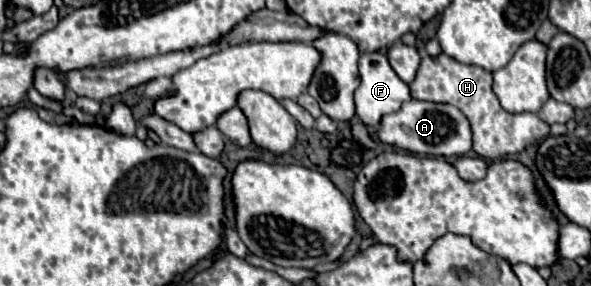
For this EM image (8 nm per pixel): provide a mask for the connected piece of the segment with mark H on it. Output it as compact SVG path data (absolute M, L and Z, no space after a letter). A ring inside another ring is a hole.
M426 54L422 58L418 74L414 82L410 84L410 94L416 100L444 102L444 104L452 104L460 108L472 126L474 152L480 158L498 160L502 156L526 150L528 146L536 146L546 136L550 136L550 126L544 120L540 120L538 114L532 114L532 112L512 114L500 106L498 96L492 92L492 72L490 70L456 62L454 58L446 54L438 54L438 56ZM492 132L494 132L494 142L492 142Z

